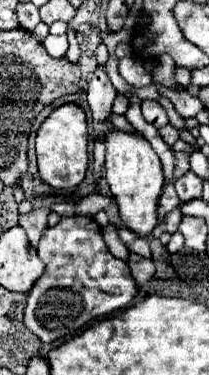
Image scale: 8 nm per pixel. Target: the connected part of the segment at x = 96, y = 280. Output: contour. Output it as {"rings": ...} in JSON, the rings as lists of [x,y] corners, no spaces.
{"rings":[[[63,217],[55,227],[47,227],[37,253],[47,267],[27,295],[23,323],[43,343],[77,335],[89,321],[127,307],[137,295],[127,263],[107,251],[101,229],[91,217]]]}

